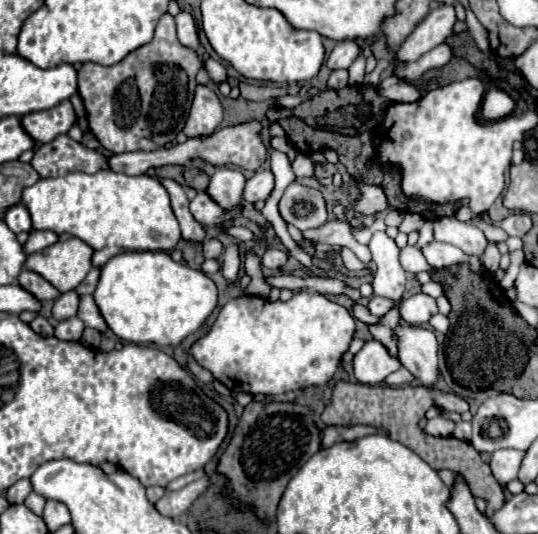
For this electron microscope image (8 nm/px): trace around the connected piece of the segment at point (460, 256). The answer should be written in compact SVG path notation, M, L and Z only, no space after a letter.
M431 242L421 252L423 252L425 260L429 262L429 266L433 266L433 268L447 268L453 264L469 264L469 268L473 272L483 270L483 256L469 256L469 254L461 252L457 246L451 246L445 242Z

